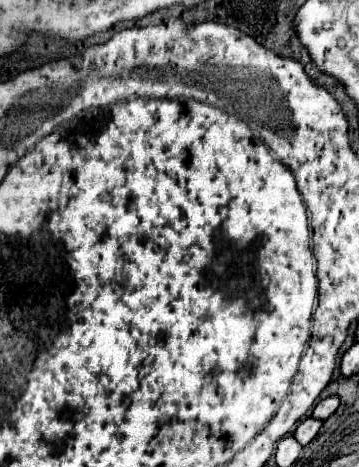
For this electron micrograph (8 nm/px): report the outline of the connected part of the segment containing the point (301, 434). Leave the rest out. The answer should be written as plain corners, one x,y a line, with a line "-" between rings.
307,418
307,420
303,420
299,426
297,426
297,430
295,430
295,440
301,444
301,446
305,446
305,444
309,444
313,438
315,438
315,434
319,432
319,428
321,428
321,420
315,420
315,418

